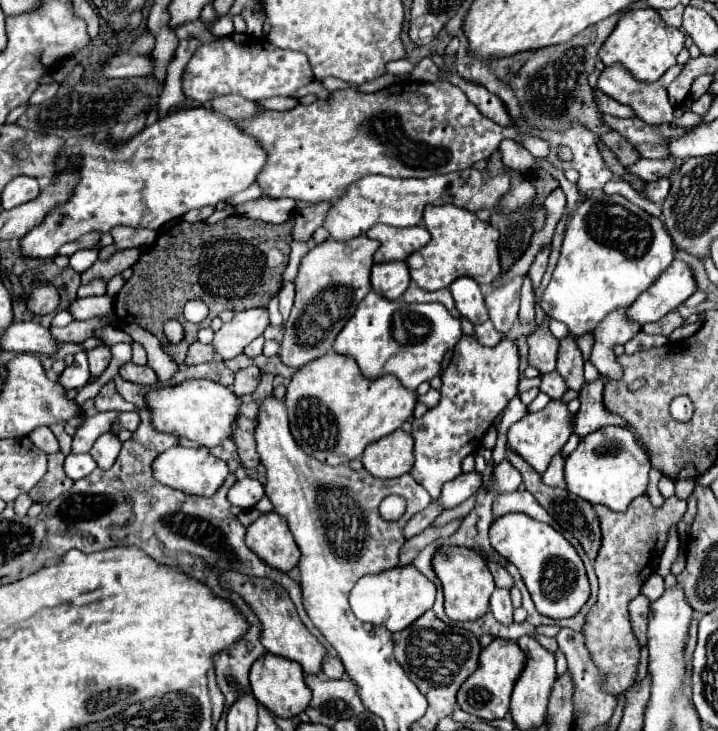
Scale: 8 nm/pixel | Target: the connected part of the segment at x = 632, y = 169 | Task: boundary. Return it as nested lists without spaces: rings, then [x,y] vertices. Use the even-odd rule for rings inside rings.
[[[665,158],[665,160],[637,160],[637,164],[633,166],[627,166],[627,172],[633,174],[633,176],[641,176],[641,180],[645,182],[651,182],[651,180],[657,180],[657,178],[665,178],[671,174],[673,170],[673,164],[675,164],[675,158]]]

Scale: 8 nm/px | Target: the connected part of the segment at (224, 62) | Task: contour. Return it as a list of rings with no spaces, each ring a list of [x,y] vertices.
[[[231,34],[211,44],[201,44],[183,74],[183,94],[201,104],[215,96],[239,94],[247,100],[291,96],[297,88],[313,82],[313,72],[303,54],[281,50],[267,40],[249,34]]]

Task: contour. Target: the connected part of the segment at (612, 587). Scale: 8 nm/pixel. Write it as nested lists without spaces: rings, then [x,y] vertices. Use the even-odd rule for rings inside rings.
[[[639,496],[633,500],[627,512],[613,512],[605,506],[593,506],[593,510],[597,512],[601,524],[601,548],[595,558],[599,598],[589,614],[583,634],[589,650],[593,652],[593,660],[597,660],[597,666],[609,676],[605,690],[619,696],[635,682],[639,662],[639,642],[631,630],[627,604],[639,594],[643,582],[657,570],[659,558],[669,538],[669,528],[679,524],[687,504],[679,498],[669,498],[663,506],[655,508],[647,496]]]

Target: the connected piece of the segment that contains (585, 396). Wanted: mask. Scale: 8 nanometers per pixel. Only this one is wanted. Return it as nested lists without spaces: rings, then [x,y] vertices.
[[[593,380],[593,382],[583,384],[583,388],[579,392],[581,408],[575,414],[577,416],[575,432],[579,436],[587,436],[587,434],[591,434],[591,432],[595,432],[603,426],[609,426],[609,424],[617,424],[617,426],[623,426],[623,428],[631,430],[631,426],[625,424],[625,420],[605,412],[601,394],[603,394],[603,382],[601,380]]]

